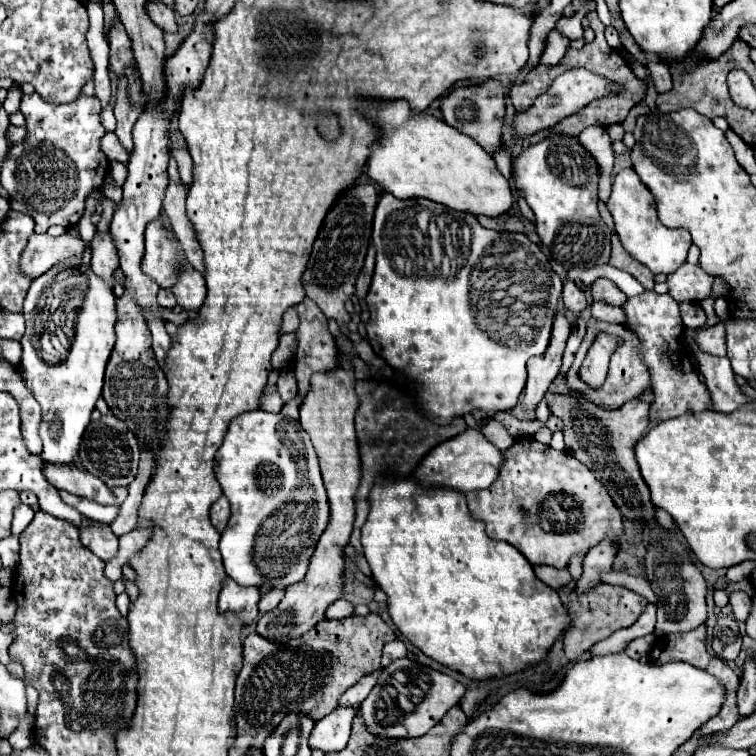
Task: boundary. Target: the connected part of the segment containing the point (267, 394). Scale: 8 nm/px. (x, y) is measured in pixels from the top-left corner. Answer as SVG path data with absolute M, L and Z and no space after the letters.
M267 386L267 390L263 392L263 400L261 400L261 408L263 410L269 410L269 412L279 412L283 406L279 394L277 394L277 388L275 386Z

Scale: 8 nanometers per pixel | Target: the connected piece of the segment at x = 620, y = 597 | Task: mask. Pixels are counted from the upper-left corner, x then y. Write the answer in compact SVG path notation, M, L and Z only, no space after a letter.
M601 584L597 590L583 594L579 598L575 598L571 588L561 588L559 596L571 618L571 626L563 634L563 650L569 660L577 660L595 642L609 638L613 632L617 632L621 628L629 628L641 614L641 608L647 604L647 600L643 596L637 596L635 592L629 592L627 588L609 586L609 584Z

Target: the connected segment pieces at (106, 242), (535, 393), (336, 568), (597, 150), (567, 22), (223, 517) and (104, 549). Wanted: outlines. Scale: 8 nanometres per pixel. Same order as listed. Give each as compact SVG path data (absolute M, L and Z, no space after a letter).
M95 234L95 240L91 242L91 252L93 252L91 270L109 286L113 286L113 274L119 268L119 258L117 258L117 250L113 246L111 236Z
M561 314L555 316L549 348L545 350L543 356L531 358L527 362L529 378L527 378L527 386L523 390L523 410L529 416L535 414L537 404L543 400L549 384L559 374L561 356L563 356L563 350L565 350L565 342L567 342L569 332L571 332L571 324L567 322L567 318L561 316Z
M337 338L337 342L343 356L341 368L333 372L313 374L311 390L301 404L301 418L299 418L303 430L311 436L311 442L319 458L321 476L329 498L329 522L319 538L319 544L309 562L305 578L285 590L285 596L275 610L259 618L255 630L267 640L285 642L303 636L305 632L315 628L317 622L325 618L325 610L333 602L337 602L343 594L343 568L345 568L343 550L349 544L349 536L353 532L353 522L355 522L355 494L361 484L361 458L359 458L355 426L353 426L353 418L359 406L359 398L353 390L355 376L351 368L351 356L355 354L355 350L351 342L347 342L345 338Z
M585 128L585 132L579 134L579 144L595 158L599 166L599 198L605 202L609 198L613 168L611 138L605 128Z
M589 1L575 16L571 16L571 18L565 18L565 16L563 16L563 18L559 18L557 24L555 24L555 30L561 32L563 36L567 36L569 40L579 40L579 38L583 38L582 20L587 12L595 9L596 3Z
M221 496L213 506L211 506L211 524L223 532L229 520L229 502L225 500L225 496Z
M101 524L101 528L83 528L81 542L103 562L109 562L111 558L115 558L119 550L117 536L111 532L107 524Z

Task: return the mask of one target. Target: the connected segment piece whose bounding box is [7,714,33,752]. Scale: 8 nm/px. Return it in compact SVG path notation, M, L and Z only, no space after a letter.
M25 716L21 720L21 728L17 732L13 732L13 736L9 736L9 744L19 752L19 750L25 750L27 746L31 746L31 730L33 730L33 716Z

